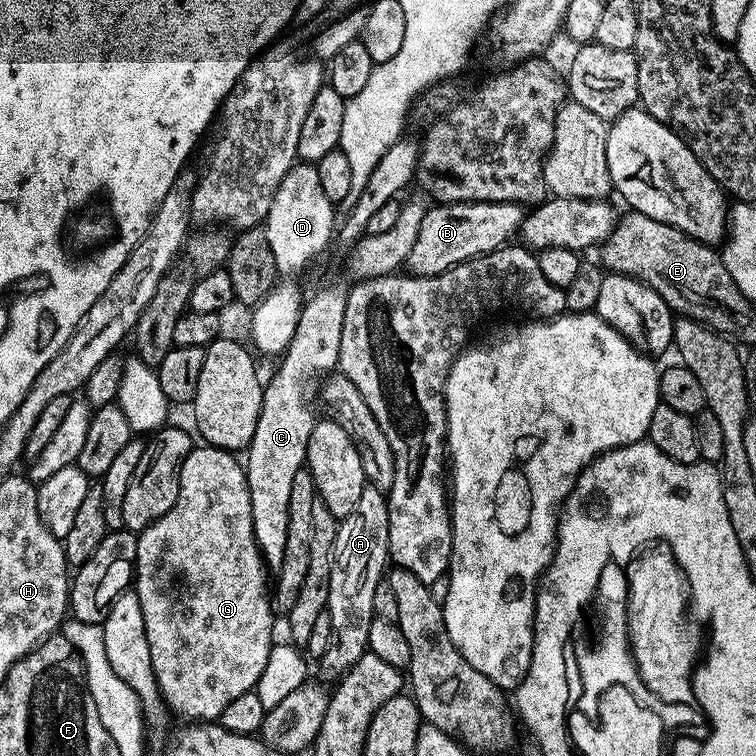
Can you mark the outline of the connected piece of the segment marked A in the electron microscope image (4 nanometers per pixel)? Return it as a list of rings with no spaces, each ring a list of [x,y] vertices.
[[[365,486],[358,502],[350,514],[346,514],[340,520],[338,534],[334,538],[334,550],[332,551],[332,569],[330,570],[330,590],[328,591],[327,612],[330,614],[330,626],[332,637],[330,646],[324,656],[319,657],[318,664],[328,676],[339,678],[348,669],[358,662],[368,651],[368,639],[370,638],[370,622],[374,618],[374,590],[385,579],[386,569],[389,567],[388,555],[388,497],[385,489]]]

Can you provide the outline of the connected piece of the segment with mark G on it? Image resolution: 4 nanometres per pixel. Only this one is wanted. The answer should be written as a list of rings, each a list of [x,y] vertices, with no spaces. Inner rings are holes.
[[[196,446],[186,462],[182,462],[180,471],[180,489],[178,502],[158,518],[138,536],[138,550],[136,551],[136,574],[134,590],[138,594],[138,602],[142,606],[142,618],[146,626],[146,642],[150,642],[150,662],[154,666],[156,681],[160,687],[160,698],[176,716],[181,716],[184,722],[216,722],[219,721],[222,710],[226,710],[229,702],[239,698],[241,694],[253,691],[258,678],[262,678],[262,670],[266,668],[266,658],[270,658],[270,650],[274,643],[272,637],[272,616],[274,604],[270,599],[270,576],[266,571],[264,557],[256,546],[254,522],[250,518],[250,490],[244,477],[244,464],[236,461],[233,453],[211,446]]]

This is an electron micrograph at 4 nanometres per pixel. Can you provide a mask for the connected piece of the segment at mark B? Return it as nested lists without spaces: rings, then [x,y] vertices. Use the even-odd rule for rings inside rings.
[[[514,202],[437,203],[429,207],[426,218],[422,218],[422,230],[418,230],[418,238],[410,249],[407,271],[413,276],[442,274],[455,264],[503,248],[511,241],[508,240],[511,236],[519,233],[525,215],[525,205]]]

